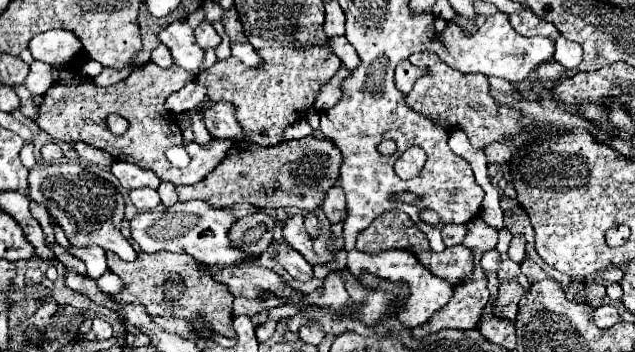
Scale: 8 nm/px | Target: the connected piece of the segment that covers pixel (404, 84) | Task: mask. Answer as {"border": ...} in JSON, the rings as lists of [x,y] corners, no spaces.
{"border":[[[400,61],[400,65],[396,67],[396,87],[402,93],[408,93],[412,89],[414,81],[424,73],[428,73],[428,68],[416,67],[410,61]]]}

